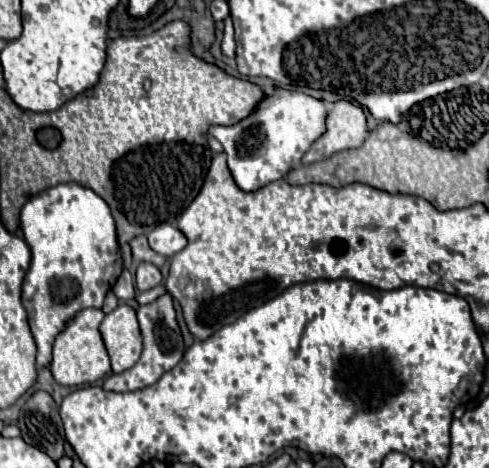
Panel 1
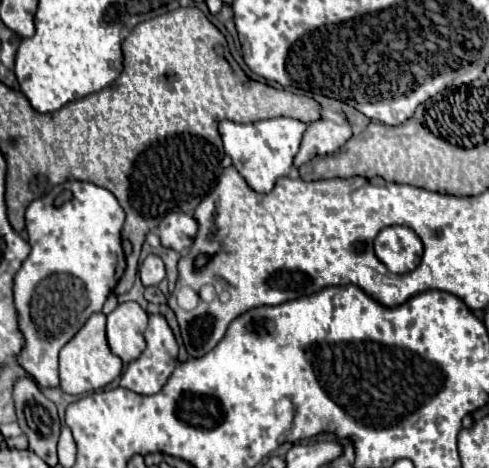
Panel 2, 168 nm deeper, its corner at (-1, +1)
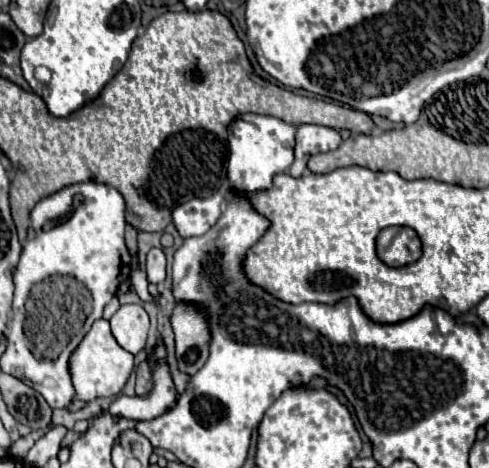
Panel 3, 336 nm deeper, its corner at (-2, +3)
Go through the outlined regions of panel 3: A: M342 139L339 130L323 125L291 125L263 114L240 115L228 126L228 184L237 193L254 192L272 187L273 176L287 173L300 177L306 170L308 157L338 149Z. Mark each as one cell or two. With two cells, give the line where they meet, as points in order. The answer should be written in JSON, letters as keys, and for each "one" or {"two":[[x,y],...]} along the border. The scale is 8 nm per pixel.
{"A":{"two":[[296,126],[293,159],[287,172]]}}

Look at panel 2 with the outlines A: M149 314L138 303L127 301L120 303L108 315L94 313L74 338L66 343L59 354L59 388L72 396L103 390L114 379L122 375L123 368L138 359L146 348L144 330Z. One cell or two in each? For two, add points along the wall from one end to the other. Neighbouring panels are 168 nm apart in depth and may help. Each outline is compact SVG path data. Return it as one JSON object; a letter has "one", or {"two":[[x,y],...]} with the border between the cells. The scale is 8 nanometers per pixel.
{"A":{"two":[[107,315],[105,325],[107,345],[125,365]]}}

